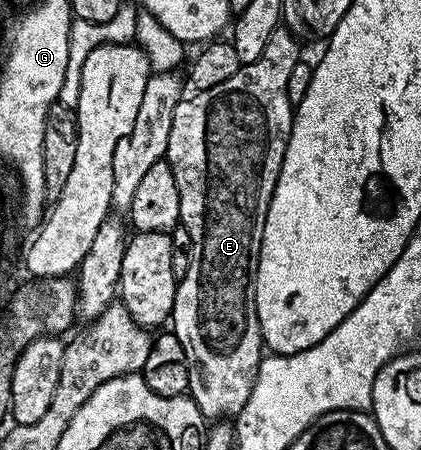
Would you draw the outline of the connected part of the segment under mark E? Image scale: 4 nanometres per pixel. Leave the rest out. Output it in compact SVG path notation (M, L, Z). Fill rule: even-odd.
M279 26L275 30L271 30L271 38L267 38L267 46L263 46L263 54L259 54L259 58L255 58L255 62L242 64L241 69L235 74L231 74L231 78L227 78L227 82L223 82L221 86L211 86L202 92L194 91L190 100L189 97L181 99L179 106L175 106L175 122L171 122L171 138L167 142L165 159L169 161L171 170L175 174L175 186L179 186L179 214L181 215L179 224L180 227L187 230L187 234L191 234L191 250L193 251L187 274L177 286L171 317L171 331L177 335L179 342L183 342L183 350L187 354L189 392L199 406L202 416L209 422L236 417L237 413L243 410L247 398L251 398L251 390L257 377L257 368L263 359L261 327L255 306L255 282L257 281L259 250L263 238L263 222L267 218L267 210L273 197L275 182L279 178L279 170L283 166L287 142L293 129L295 105L287 98L287 78L291 78L291 70L295 70L295 66L302 63L303 60L301 48L297 44L300 44L298 37L294 36L288 28Z

